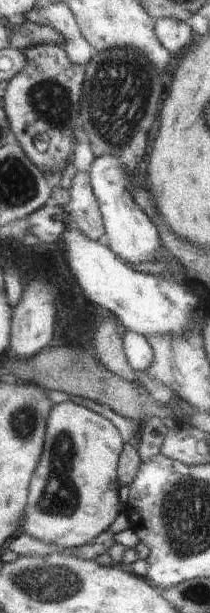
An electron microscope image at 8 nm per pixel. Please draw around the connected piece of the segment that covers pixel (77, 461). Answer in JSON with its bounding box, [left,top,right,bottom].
[21,400,123,549]

